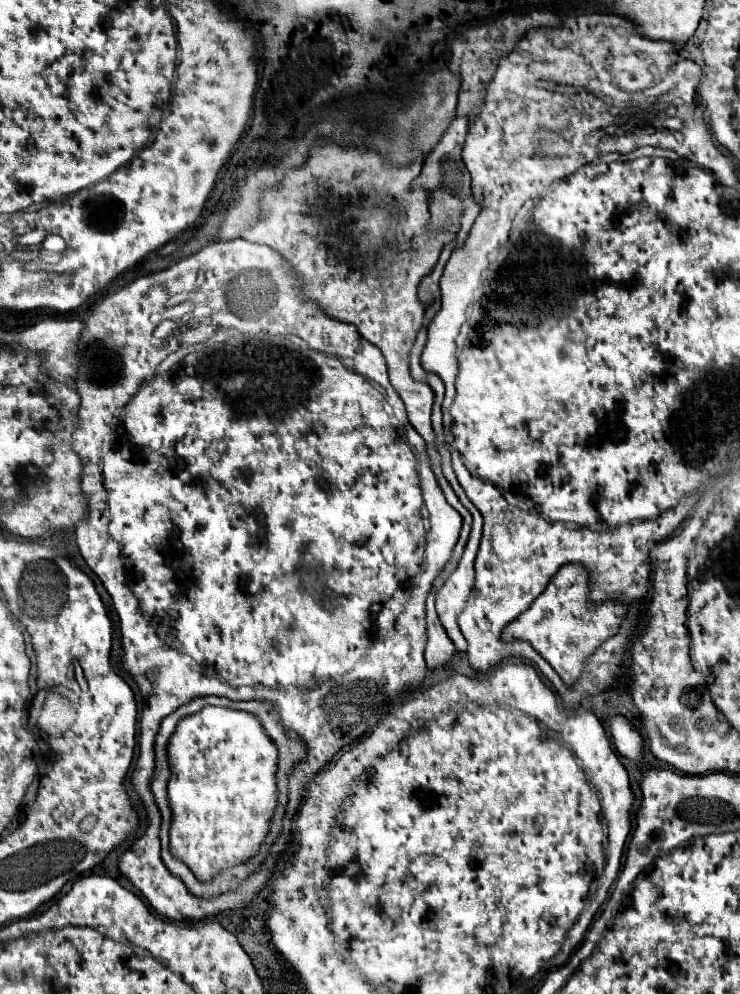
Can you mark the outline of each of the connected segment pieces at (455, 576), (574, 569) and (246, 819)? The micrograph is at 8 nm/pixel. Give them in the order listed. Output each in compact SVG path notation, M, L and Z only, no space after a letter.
M471 501L467 503L467 509L473 515L473 527L471 527L469 541L465 545L465 553L463 553L457 569L449 575L445 585L437 591L437 601L435 601L441 625L445 625L445 631L449 633L449 639L453 641L457 651L467 649L467 641L465 641L463 633L459 631L457 617L459 617L461 609L465 609L465 601L469 599L469 593L473 589L473 581L475 581L473 561L477 557L477 549L479 549L479 541L481 541L481 527L483 527L483 517Z
M563 565L557 571L557 577L549 581L545 593L541 593L541 597L537 597L537 601L533 601L533 605L517 621L505 627L501 641L529 641L529 645L533 645L533 649L537 649L537 653L541 653L541 657L545 657L545 661L557 669L563 681L579 681L585 667L585 657L589 657L589 653L593 653L601 641L607 641L613 637L613 633L617 633L627 611L629 605L625 605L625 601L601 601L601 605L593 605L593 601L589 601L589 573L585 573L581 565Z
M205 707L205 709L201 709L201 713L187 715L177 723L177 727L167 743L167 761L169 761L169 769L171 769L169 783L167 783L167 797L169 797L169 807L171 807L171 829L169 829L171 853L179 861L183 861L199 881L211 881L217 873L221 873L227 867L247 863L251 859L251 845L257 847L257 841L265 841L265 837L269 833L273 809L277 805L277 783L275 783L277 747L273 745L273 741L269 741L269 735L259 725L259 721L251 713L245 713L245 711L235 711L235 709L227 709L227 707Z

